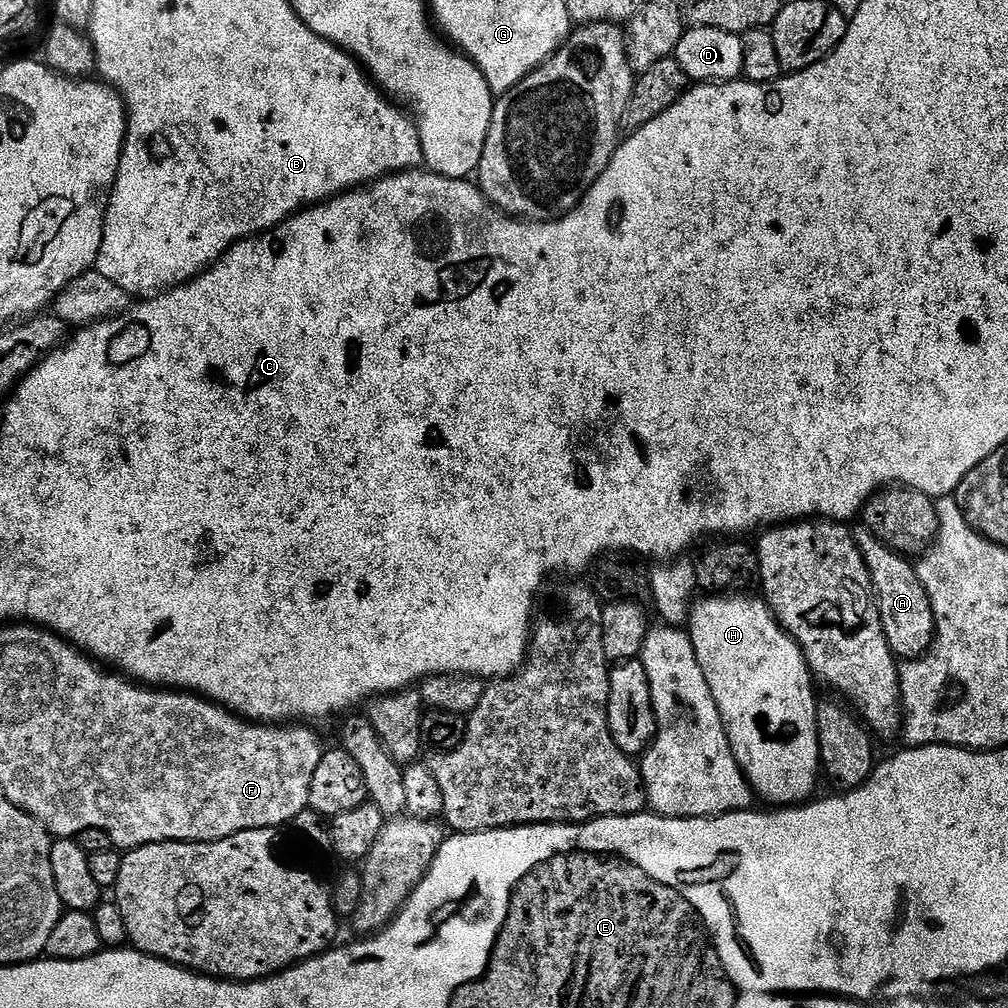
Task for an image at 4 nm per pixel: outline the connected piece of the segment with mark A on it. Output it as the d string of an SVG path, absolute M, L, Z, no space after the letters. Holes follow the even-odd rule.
M889 547L885 552L872 554L872 565L863 569L863 579L857 583L856 594L861 605L875 604L876 616L889 639L893 653L904 660L919 658L929 648L936 634L936 620L929 595L917 578L915 567L899 558ZM886 560L886 562L884 562ZM880 566L885 571L874 575L870 570Z

